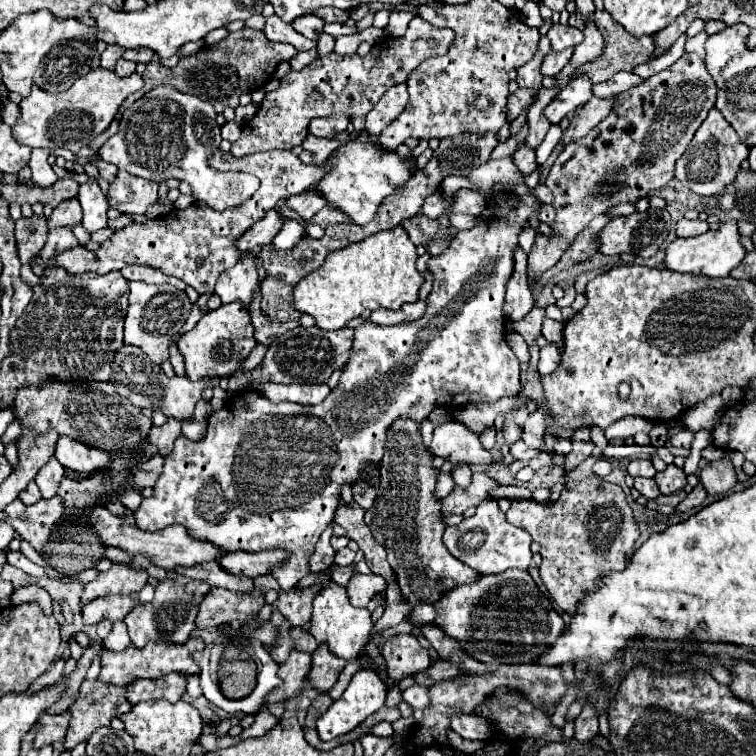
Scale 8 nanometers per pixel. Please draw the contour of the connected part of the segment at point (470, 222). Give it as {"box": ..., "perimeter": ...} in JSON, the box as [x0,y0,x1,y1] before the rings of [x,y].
{"box":[450,213,476,230],"perimeter":[[[451,213],[450,222],[457,230],[467,230],[474,226],[476,217],[463,213]]]}

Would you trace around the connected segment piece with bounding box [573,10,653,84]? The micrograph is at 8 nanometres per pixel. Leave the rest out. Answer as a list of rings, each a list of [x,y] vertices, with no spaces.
[[[595,10],[595,12],[591,14],[591,20],[593,20],[595,26],[599,28],[599,32],[603,34],[605,50],[603,50],[603,54],[601,54],[597,60],[587,62],[587,64],[583,64],[581,68],[577,68],[577,70],[573,72],[573,78],[587,74],[589,80],[591,80],[593,84],[597,84],[597,82],[609,80],[613,74],[617,74],[617,72],[621,72],[621,70],[633,72],[635,66],[639,66],[639,64],[643,64],[643,62],[649,60],[649,50],[653,50],[653,38],[651,38],[651,36],[633,38],[631,34],[625,34],[625,30],[621,30],[621,24],[617,24],[617,22],[611,18],[611,14],[605,12],[605,10]]]

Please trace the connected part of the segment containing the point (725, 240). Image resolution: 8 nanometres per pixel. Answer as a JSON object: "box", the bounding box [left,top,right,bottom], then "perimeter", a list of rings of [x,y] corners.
{"box":[665,220,745,278],"perimeter":[[[729,220],[723,222],[721,228],[717,232],[705,232],[701,236],[693,236],[693,238],[675,238],[667,250],[665,250],[665,266],[669,270],[681,272],[681,274],[705,274],[711,278],[725,278],[729,276],[729,272],[741,264],[743,256],[745,256],[745,248],[739,242],[739,232],[737,232],[737,222]]]}

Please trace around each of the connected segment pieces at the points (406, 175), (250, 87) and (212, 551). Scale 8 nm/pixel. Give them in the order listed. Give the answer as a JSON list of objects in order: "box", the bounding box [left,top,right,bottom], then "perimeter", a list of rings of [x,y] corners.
[{"box":[309,138,413,224],"perimeter":[[[351,138],[331,154],[331,170],[309,190],[319,192],[329,206],[347,214],[353,224],[365,224],[373,220],[373,214],[377,212],[383,198],[393,194],[411,178],[411,166],[413,162],[403,160],[397,152],[381,154],[381,150],[377,150],[377,146],[371,142],[365,144],[357,138]]]},{"box":[139,28,297,112],"perimeter":[[[243,28],[239,32],[231,32],[225,40],[201,48],[197,54],[181,58],[177,66],[165,68],[161,62],[149,62],[147,70],[143,72],[143,88],[139,94],[149,92],[149,88],[171,84],[181,92],[197,94],[199,98],[209,100],[217,112],[223,112],[223,108],[239,106],[239,94],[253,92],[255,88],[261,88],[265,82],[269,82],[277,70],[277,66],[283,60],[291,60],[297,54],[295,46],[289,44],[275,44],[265,38],[261,30]]]},{"box":[85,506,225,570],"perimeter":[[[95,506],[91,510],[91,514],[85,518],[85,526],[93,528],[93,532],[97,534],[101,544],[121,548],[123,552],[127,552],[131,556],[145,554],[151,558],[151,564],[165,568],[165,570],[173,570],[175,566],[195,566],[195,564],[209,562],[209,560],[221,560],[225,556],[217,548],[209,546],[207,542],[191,538],[183,526],[167,526],[159,532],[145,532],[145,530],[135,526],[133,516],[127,516],[127,518],[113,516],[105,506]]]}]

